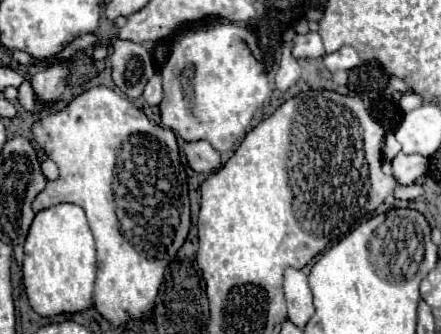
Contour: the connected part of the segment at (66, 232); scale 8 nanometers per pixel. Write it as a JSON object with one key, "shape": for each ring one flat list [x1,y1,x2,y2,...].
{"shape":[[73,203,39,211,31,223,21,263,21,281,31,309,43,317,83,311,91,305,95,278,95,241,85,211]]}

